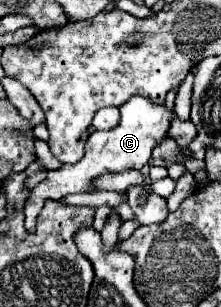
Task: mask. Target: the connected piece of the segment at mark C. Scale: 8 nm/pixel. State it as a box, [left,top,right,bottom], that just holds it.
[24,97,174,231]

